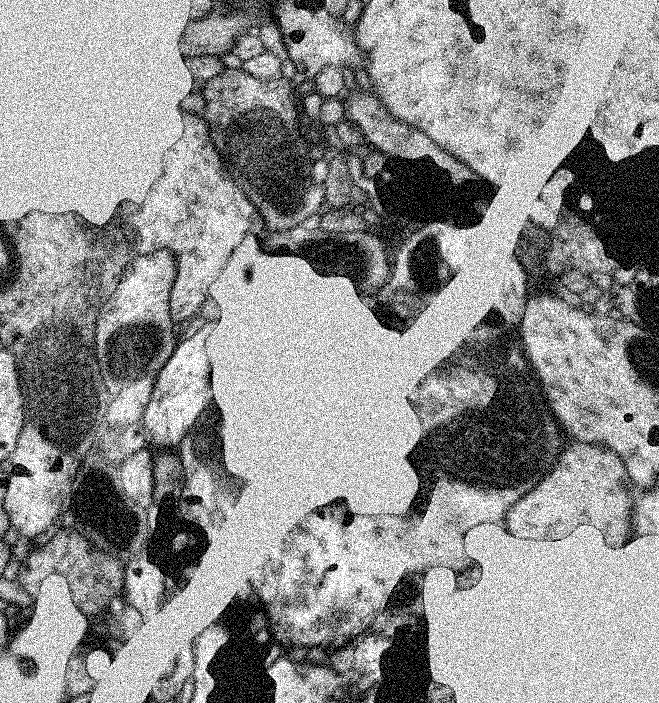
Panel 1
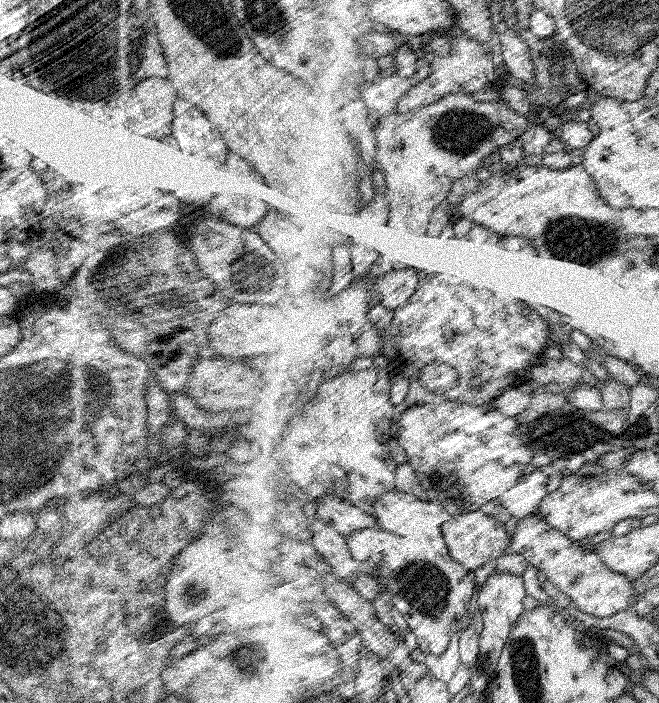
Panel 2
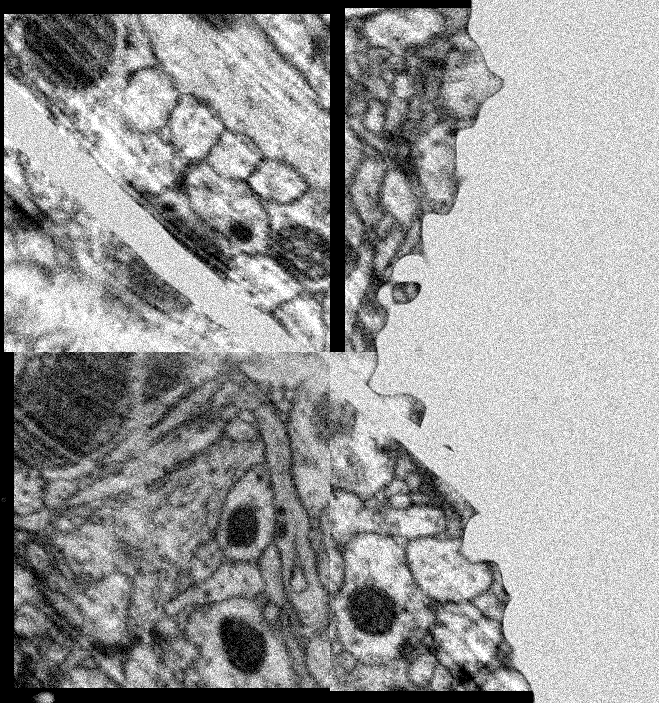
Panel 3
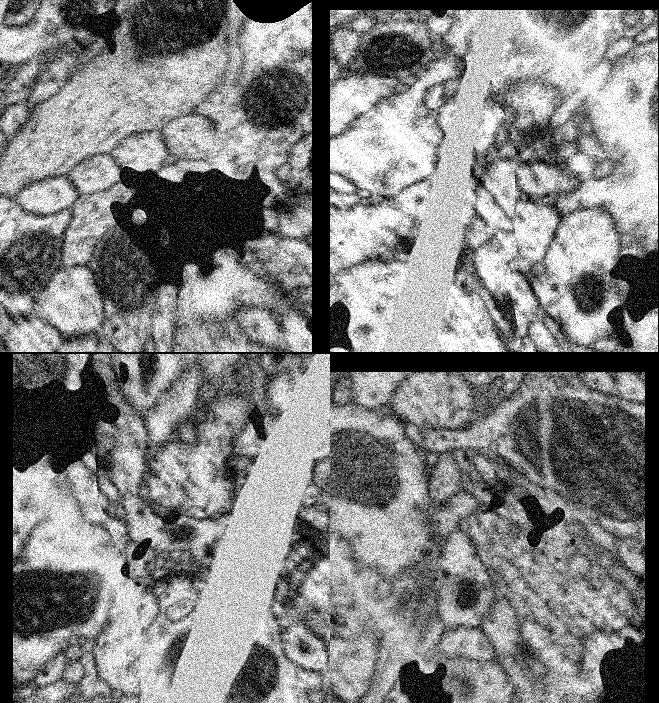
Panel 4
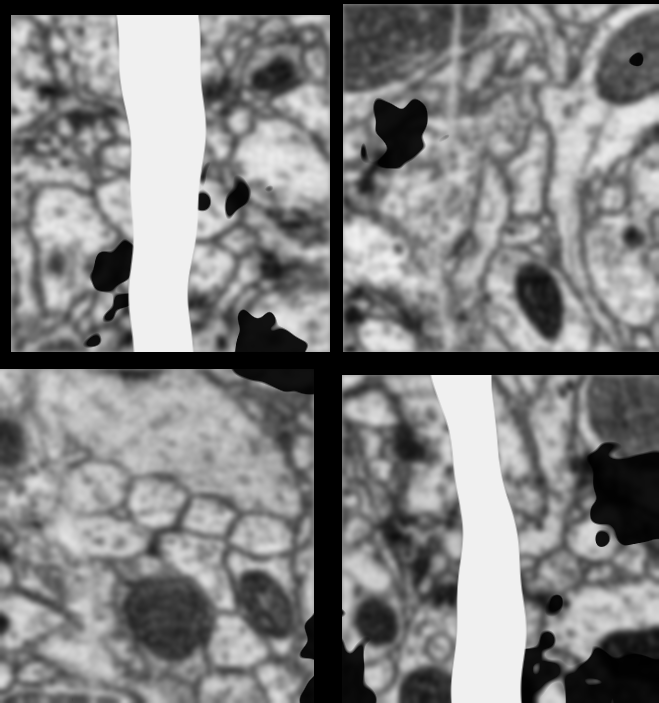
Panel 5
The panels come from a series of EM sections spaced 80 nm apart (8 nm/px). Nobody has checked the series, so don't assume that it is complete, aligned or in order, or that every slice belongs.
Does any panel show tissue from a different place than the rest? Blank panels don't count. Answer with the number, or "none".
1

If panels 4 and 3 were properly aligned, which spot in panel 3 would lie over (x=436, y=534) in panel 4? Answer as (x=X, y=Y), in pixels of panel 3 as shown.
(x=275, y=468)

